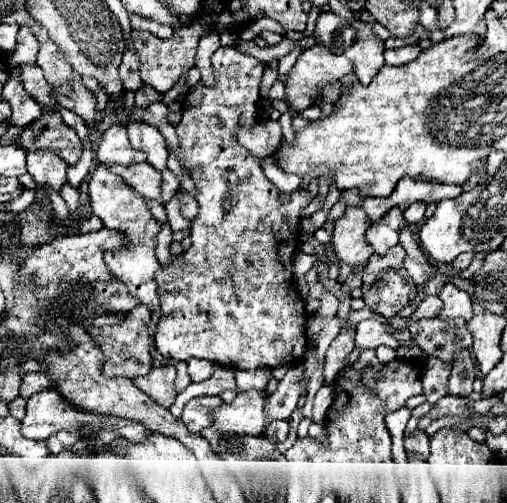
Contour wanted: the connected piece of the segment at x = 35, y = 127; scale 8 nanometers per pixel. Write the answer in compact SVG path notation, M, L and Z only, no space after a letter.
M43 113L37 121L25 127L25 131L21 133L21 141L27 151L53 149L69 165L79 161L83 149L77 131L65 125L59 113Z

